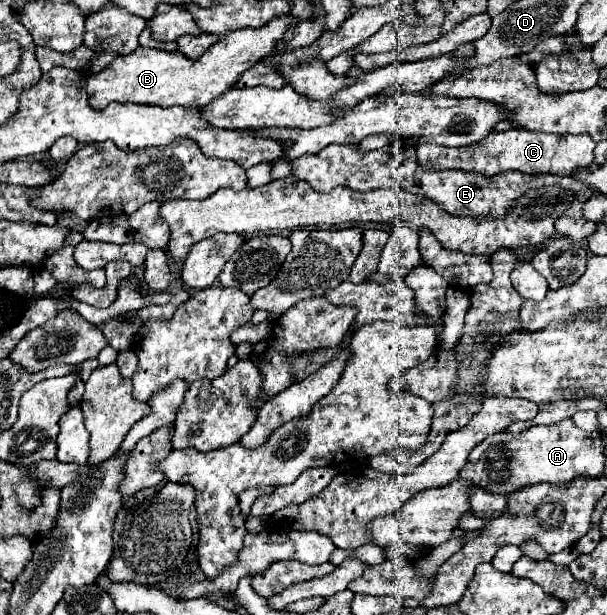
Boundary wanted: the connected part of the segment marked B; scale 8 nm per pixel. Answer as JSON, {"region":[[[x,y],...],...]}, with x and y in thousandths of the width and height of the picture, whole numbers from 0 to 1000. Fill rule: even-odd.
{"region":[[[483,26],[450,29],[443,39],[430,46],[400,46],[387,49],[357,72],[351,72],[328,98],[311,98],[298,85],[272,85],[259,78],[229,75],[219,88],[206,88],[189,94],[180,107],[173,107],[160,120],[143,124],[143,153],[147,172],[157,179],[170,179],[183,166],[199,169],[245,169],[245,172],[308,172],[308,176],[334,176],[361,153],[384,143],[394,124],[410,114],[423,98],[446,91],[453,81],[453,68],[466,62],[473,46],[489,36]]]}

